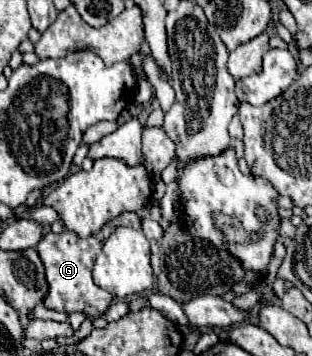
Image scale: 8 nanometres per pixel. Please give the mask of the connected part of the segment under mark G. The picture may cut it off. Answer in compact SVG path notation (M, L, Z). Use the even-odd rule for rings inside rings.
M49 232L47 236L41 238L41 242L37 244L37 254L43 260L45 266L45 278L49 282L49 290L43 298L43 306L49 310L57 310L57 312L83 312L89 318L101 316L105 314L105 310L109 308L113 296L95 286L93 278L91 278L91 270L93 270L93 262L97 256L97 248L101 244L97 242L95 236L87 236L87 238L79 238L75 232L61 232L61 234L53 234Z

